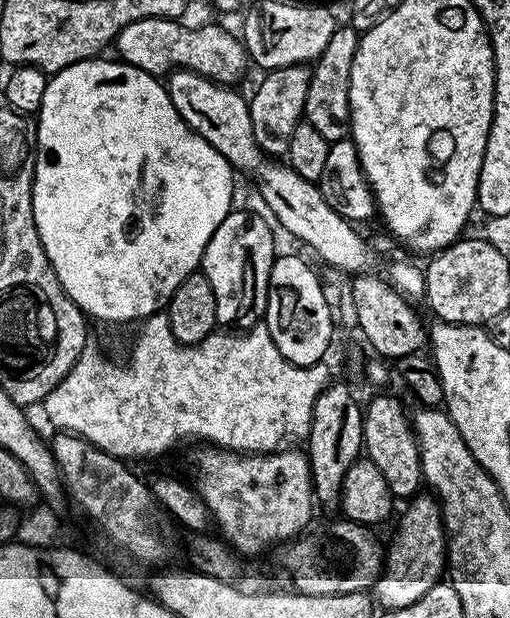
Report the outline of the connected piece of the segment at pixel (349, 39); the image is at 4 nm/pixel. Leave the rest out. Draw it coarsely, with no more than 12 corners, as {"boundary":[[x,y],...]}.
{"boundary":[[338,26],[314,61],[303,119],[322,138],[350,132],[355,28]]}

